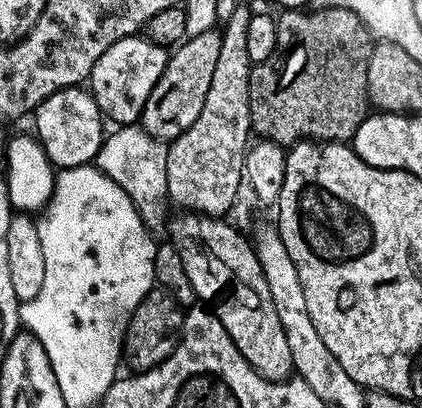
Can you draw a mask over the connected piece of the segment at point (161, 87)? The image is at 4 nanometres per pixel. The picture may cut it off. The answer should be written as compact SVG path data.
M214 29L190 35L172 48L167 65L141 110L139 125L148 135L162 141L172 141L195 125L195 117L199 117L203 101L207 101L207 89L211 89L211 76L215 74L220 44L221 31Z

